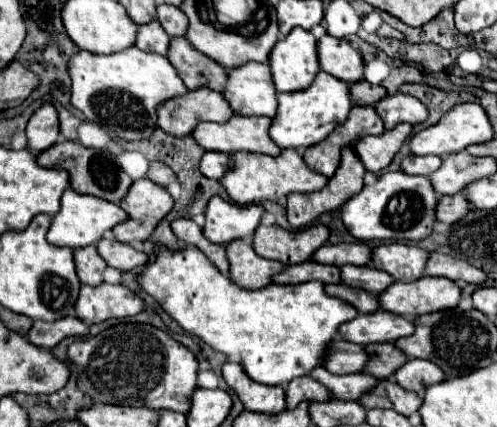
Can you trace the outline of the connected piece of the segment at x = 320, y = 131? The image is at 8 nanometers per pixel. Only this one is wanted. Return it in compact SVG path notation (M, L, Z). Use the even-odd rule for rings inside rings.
M321 71L319 77L315 77L315 83L307 91L297 91L291 95L279 93L277 99L279 109L277 115L273 117L269 135L281 149L295 149L300 156L303 156L311 145L317 145L323 139L327 139L327 135L349 117L349 111L355 105L351 99L349 85L327 75L325 71Z

